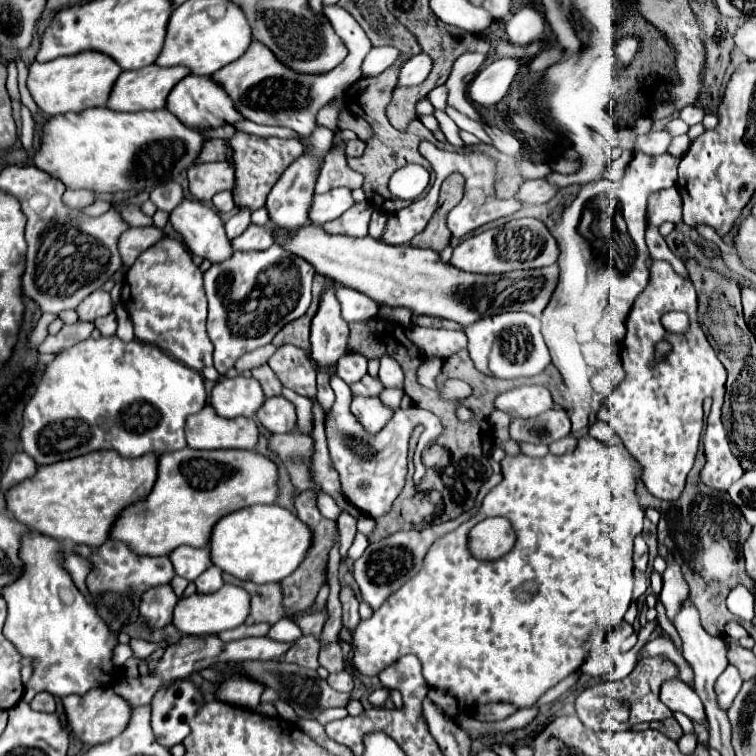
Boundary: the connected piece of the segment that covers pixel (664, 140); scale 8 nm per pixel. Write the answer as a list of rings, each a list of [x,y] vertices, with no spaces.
[[[654,130],[646,136],[638,136],[634,150],[642,150],[646,154],[666,154],[670,144],[672,144],[672,134],[668,130]]]

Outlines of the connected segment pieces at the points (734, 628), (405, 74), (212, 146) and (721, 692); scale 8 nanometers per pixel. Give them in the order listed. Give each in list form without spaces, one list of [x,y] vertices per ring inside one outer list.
[[[732,620],[732,622],[726,624],[726,634],[728,634],[730,638],[744,638],[744,636],[750,636],[748,630],[746,630],[738,620]]]
[[[424,52],[412,56],[400,70],[398,86],[418,86],[428,76],[430,68],[432,68],[432,60]]]
[[[216,138],[216,140],[208,140],[200,158],[196,162],[210,162],[210,160],[226,160],[228,156],[228,150],[230,150],[230,142],[228,140],[222,140],[222,138]]]
[[[728,666],[728,668],[724,670],[724,674],[722,674],[722,676],[718,678],[718,682],[716,682],[716,694],[718,694],[720,708],[724,708],[724,710],[730,708],[734,696],[736,696],[736,694],[740,692],[740,688],[742,688],[742,682],[744,682],[744,680],[742,680],[738,668]]]

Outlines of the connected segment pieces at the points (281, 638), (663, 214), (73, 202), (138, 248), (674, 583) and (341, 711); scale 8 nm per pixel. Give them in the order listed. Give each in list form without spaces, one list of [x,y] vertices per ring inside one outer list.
[[[280,620],[278,624],[274,624],[270,628],[268,634],[270,634],[272,640],[278,640],[278,642],[294,642],[302,636],[300,628],[292,620]]]
[[[676,188],[654,192],[648,200],[648,222],[660,226],[666,220],[674,224],[682,222],[682,198]]]
[[[66,190],[62,196],[62,202],[70,208],[82,208],[86,204],[92,204],[94,196],[92,192],[86,192],[86,190]]]
[[[142,226],[142,228],[130,228],[120,236],[118,248],[122,254],[124,266],[132,266],[134,260],[150,246],[154,246],[164,236],[162,228],[156,226]]]
[[[668,556],[668,564],[666,564],[666,570],[664,570],[662,578],[664,578],[664,588],[660,592],[660,602],[666,608],[668,620],[674,622],[676,614],[680,612],[682,604],[688,598],[688,584],[684,580],[684,574],[682,574],[680,566],[676,564],[676,560],[672,556]]]
[[[330,708],[330,710],[324,710],[324,712],[318,716],[318,720],[320,720],[322,724],[328,724],[328,722],[332,722],[332,720],[344,718],[346,714],[348,714],[346,708]]]

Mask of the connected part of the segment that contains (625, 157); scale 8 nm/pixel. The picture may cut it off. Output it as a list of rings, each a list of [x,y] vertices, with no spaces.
[[[624,150],[624,152],[622,152],[622,156],[620,156],[618,160],[610,160],[610,164],[608,164],[606,172],[604,172],[604,178],[612,180],[612,182],[622,180],[624,170],[626,170],[626,164],[632,160],[632,154],[634,154],[632,150]]]

